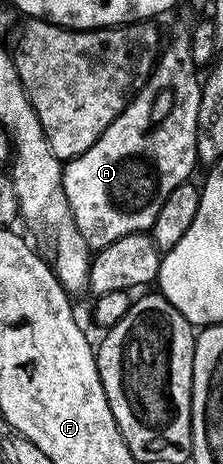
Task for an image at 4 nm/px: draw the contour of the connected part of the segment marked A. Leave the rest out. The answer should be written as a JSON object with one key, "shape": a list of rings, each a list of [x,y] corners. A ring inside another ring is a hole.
{"shape":[[[186,27],[179,29],[170,40],[168,37],[167,43],[160,49],[157,62],[153,66],[153,72],[149,75],[147,83],[137,91],[137,95],[134,96],[129,105],[118,114],[115,122],[111,122],[111,126],[107,126],[107,130],[103,130],[103,134],[99,134],[95,146],[91,146],[82,156],[77,156],[73,160],[68,161],[61,169],[61,185],[67,194],[67,202],[71,206],[71,214],[75,218],[75,226],[90,249],[106,248],[108,244],[115,242],[120,236],[135,234],[136,232],[149,232],[153,227],[155,218],[159,218],[159,209],[163,207],[163,202],[167,202],[167,194],[171,194],[171,190],[175,190],[175,186],[186,183],[192,177],[189,175],[192,174],[193,167],[198,167],[197,123],[199,122],[202,81],[199,79],[199,76],[197,80],[196,72],[199,72],[199,65],[191,58],[191,38],[189,34],[190,29]]]}

